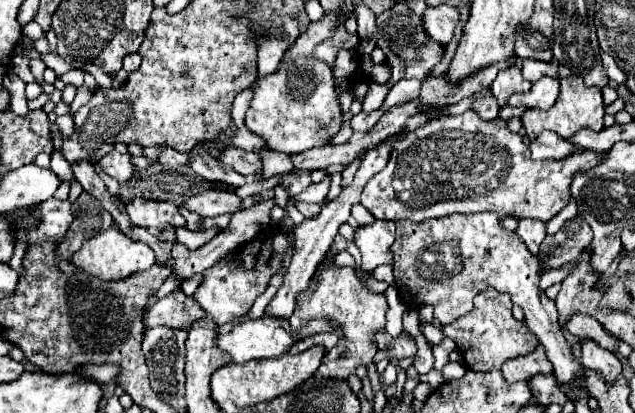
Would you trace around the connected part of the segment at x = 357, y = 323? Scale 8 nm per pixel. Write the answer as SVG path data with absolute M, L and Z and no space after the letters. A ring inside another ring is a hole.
M330 246L326 256L326 268L318 268L310 280L310 286L296 296L296 308L290 316L290 326L298 330L308 322L308 318L336 318L340 322L340 330L344 338L330 352L324 354L320 368L316 370L316 378L348 378L356 372L358 364L370 364L376 354L374 334L382 332L386 326L386 296L374 294L352 268L334 266L334 256L338 254L336 246Z

